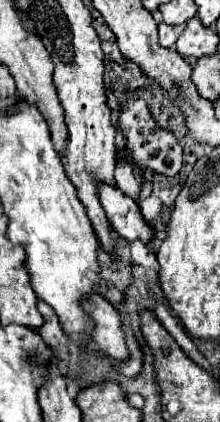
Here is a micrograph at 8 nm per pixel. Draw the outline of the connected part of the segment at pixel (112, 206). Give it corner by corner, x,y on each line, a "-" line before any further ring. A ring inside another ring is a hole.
98,185
98,199
102,201
102,207
106,211
106,217
112,225
112,229
128,239
142,239
148,243
152,239
152,229
144,221
136,201
128,197
120,187
116,185

